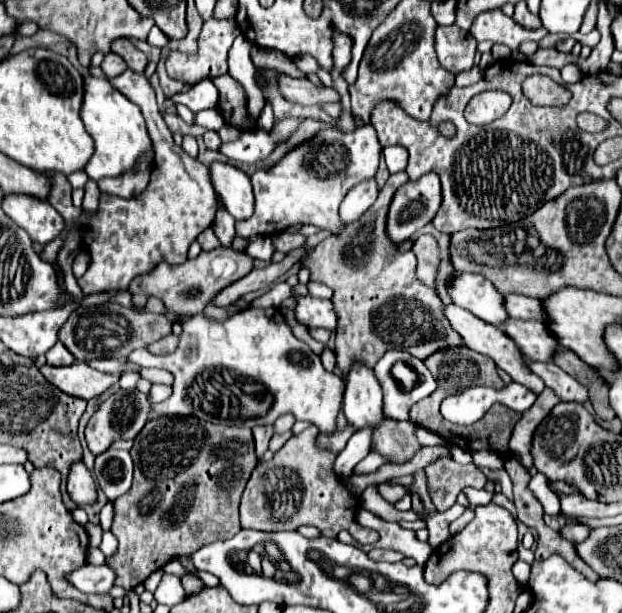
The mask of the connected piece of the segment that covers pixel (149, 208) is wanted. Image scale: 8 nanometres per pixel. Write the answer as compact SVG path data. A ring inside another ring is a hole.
M131 72L119 74L109 80L133 103L138 105L145 116L147 130L155 144L155 168L149 186L137 198L113 198L109 194L101 194L99 210L93 218L85 214L81 208L71 204L71 184L61 174L49 174L53 178L53 188L49 194L49 204L65 218L67 228L59 238L49 242L41 258L45 262L55 262L55 256L63 244L63 238L73 220L83 226L83 244L91 254L91 262L87 274L79 278L79 286L83 292L99 292L99 290L125 290L135 276L149 274L157 264L179 264L187 260L187 250L191 242L205 228L213 224L217 212L217 200L213 192L213 184L209 182L209 170L199 160L193 160L185 154L183 148L175 146L173 136L163 122L156 101L156 94L147 76Z

